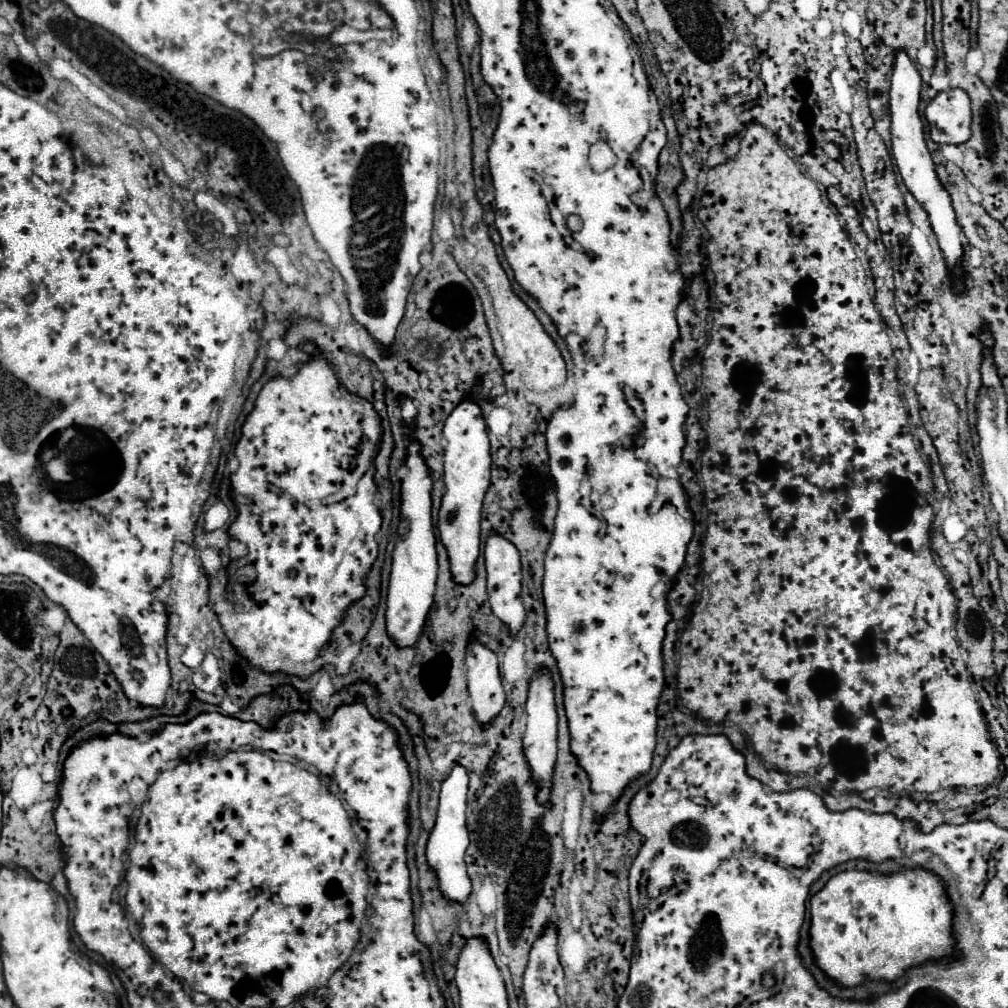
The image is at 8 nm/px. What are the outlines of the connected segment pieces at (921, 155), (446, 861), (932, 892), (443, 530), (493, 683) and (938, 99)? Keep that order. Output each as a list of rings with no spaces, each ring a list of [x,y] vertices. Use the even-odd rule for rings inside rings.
[[[904,51],[896,53],[896,65],[894,65],[894,75],[892,75],[892,89],[890,89],[890,113],[892,113],[892,153],[898,165],[898,171],[902,175],[904,185],[908,191],[914,195],[914,199],[924,207],[928,213],[930,225],[938,237],[940,251],[946,259],[946,265],[950,269],[950,281],[952,281],[952,291],[962,293],[966,289],[966,273],[962,265],[962,255],[964,255],[964,245],[962,245],[962,227],[956,221],[956,213],[952,207],[952,199],[946,191],[946,187],[940,183],[936,175],[934,161],[930,157],[930,151],[924,141],[924,125],[918,113],[918,103],[920,103],[920,73],[916,65],[910,61],[910,57]]]
[[[458,765],[442,783],[438,817],[426,845],[426,861],[432,867],[432,871],[436,871],[440,891],[444,897],[448,897],[448,901],[454,901],[454,903],[466,903],[472,888],[471,880],[466,873],[466,863],[464,863],[464,853],[468,847],[468,831],[466,831],[466,817],[464,817],[466,791],[468,791],[468,773],[464,767]]]
[[[906,867],[904,871],[888,877],[866,871],[838,873],[826,883],[822,891],[812,897],[810,913],[810,945],[814,949],[816,961],[832,979],[844,987],[860,985],[866,977],[892,981],[912,965],[924,963],[928,959],[940,959],[944,955],[954,955],[952,905],[942,879],[932,871]]]
[[[462,401],[444,423],[444,497],[438,511],[438,535],[448,551],[452,579],[470,585],[476,577],[474,565],[480,555],[480,513],[490,483],[490,443],[482,411],[472,401]]]
[[[472,641],[466,651],[466,667],[474,717],[482,727],[488,727],[506,703],[496,655],[480,641]]]
[[[948,89],[938,93],[924,111],[934,143],[964,143],[970,139],[972,111],[966,91]]]

